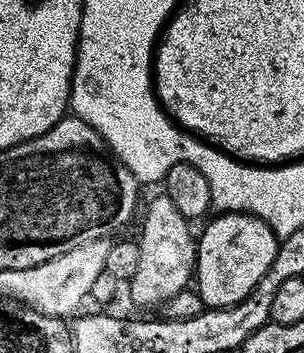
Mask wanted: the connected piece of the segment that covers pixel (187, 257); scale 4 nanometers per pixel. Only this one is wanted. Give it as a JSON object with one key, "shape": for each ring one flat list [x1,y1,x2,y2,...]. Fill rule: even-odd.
{"shape":[[160,192,144,210,144,223,140,226,141,255,138,270,127,283,128,294,140,306,156,306,168,303,173,296,182,292,193,281,196,268,196,238,189,219,174,208,174,200]]}

